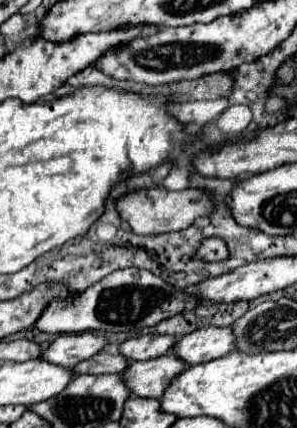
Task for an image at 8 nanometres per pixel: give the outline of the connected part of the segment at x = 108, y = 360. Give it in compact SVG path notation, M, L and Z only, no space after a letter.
M96 353L96 357L90 357L88 361L80 361L80 365L74 367L74 373L92 373L92 375L102 375L102 373L122 373L128 367L128 361L116 353Z

